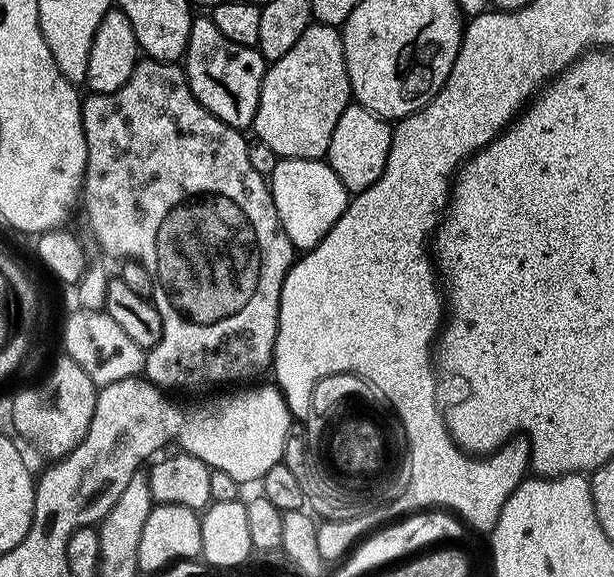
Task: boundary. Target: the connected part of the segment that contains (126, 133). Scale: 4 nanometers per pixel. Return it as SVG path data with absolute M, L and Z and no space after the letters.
M140 59L129 82L116 92L97 92L82 101L83 133L87 143L87 173L83 175L81 208L87 211L91 232L95 240L111 256L124 256L127 262L145 266L154 284L155 308L159 311L161 335L155 347L146 353L145 376L152 384L164 390L171 388L207 388L210 384L231 384L234 380L247 382L250 376L272 367L275 354L275 339L279 329L279 299L287 272L291 269L297 252L291 239L279 221L275 203L271 197L268 181L249 163L248 137L237 128L221 122L193 94L187 81L186 71L178 63L167 64L163 60Z

